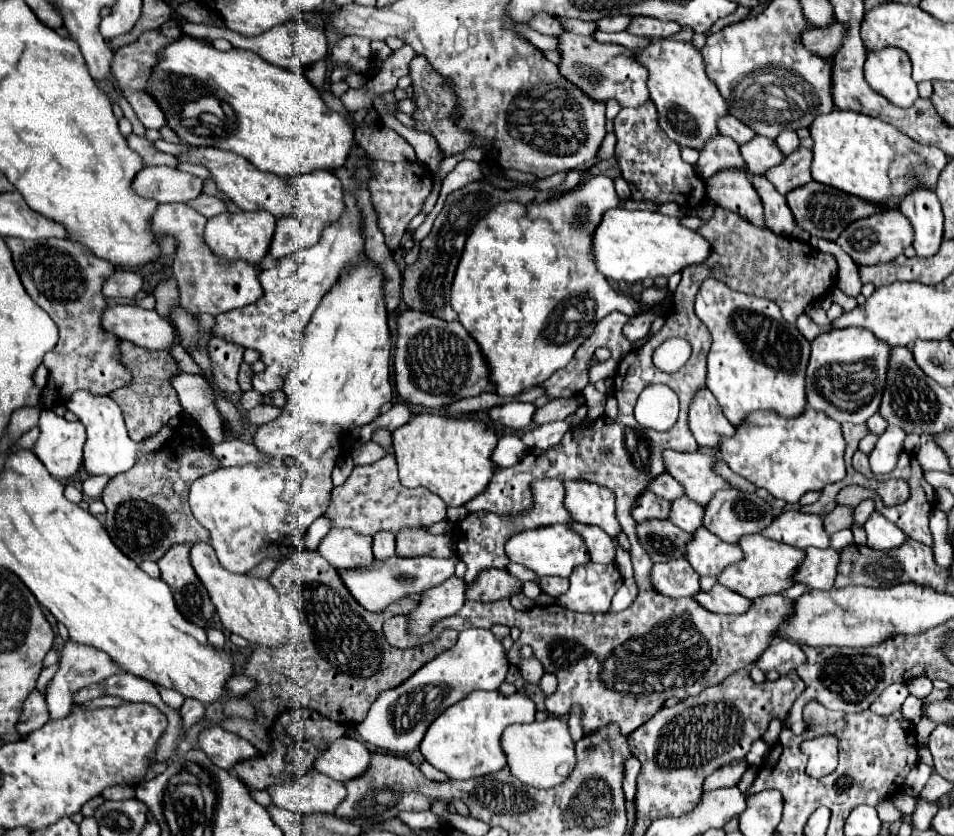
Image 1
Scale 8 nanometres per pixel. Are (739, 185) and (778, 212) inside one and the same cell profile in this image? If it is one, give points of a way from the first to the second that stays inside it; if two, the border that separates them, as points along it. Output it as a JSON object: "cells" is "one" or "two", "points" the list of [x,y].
{"cells":"two","points":[[751,177],[750,180],[753,182],[755,189],[759,192],[759,197],[763,202],[765,226]]}

